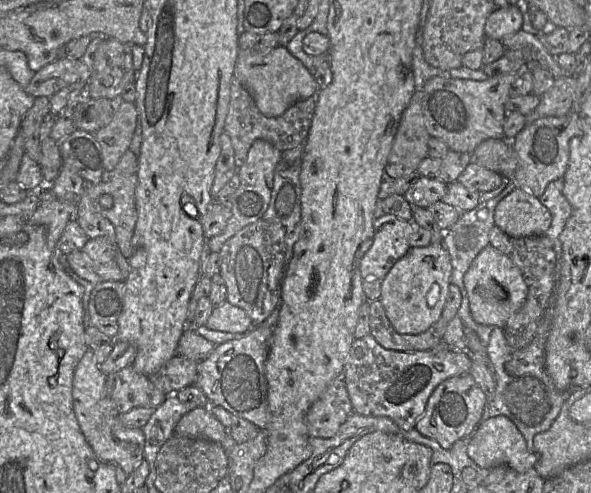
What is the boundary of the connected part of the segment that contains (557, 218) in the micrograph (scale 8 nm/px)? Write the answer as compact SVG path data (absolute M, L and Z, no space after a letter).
M563 178L550 182L538 200L549 210L552 216L551 225L545 235L551 240L556 253L555 279L557 283L562 262L560 234L572 211L571 205L563 195Z

